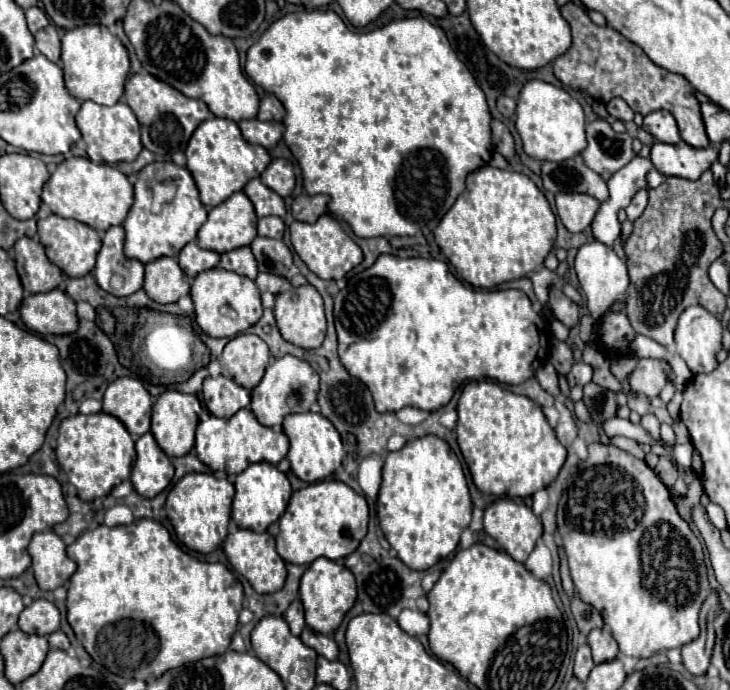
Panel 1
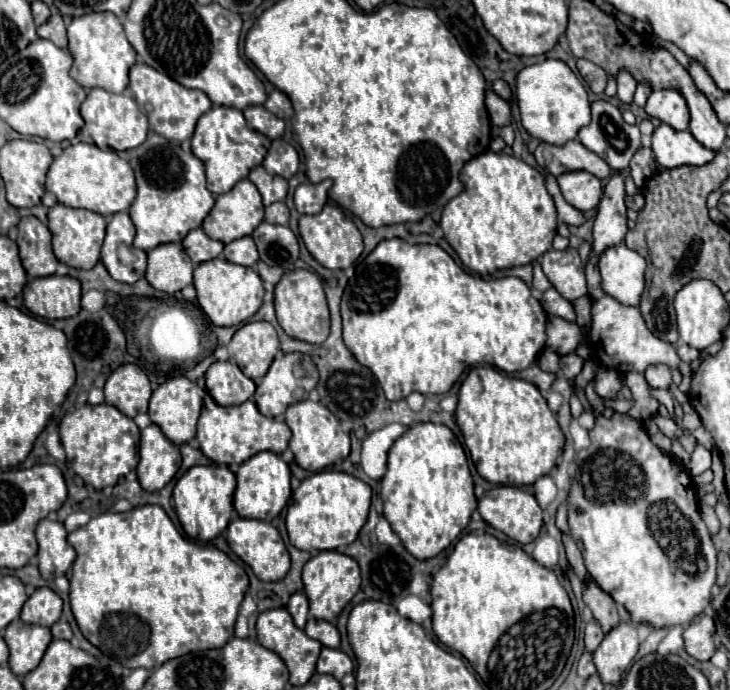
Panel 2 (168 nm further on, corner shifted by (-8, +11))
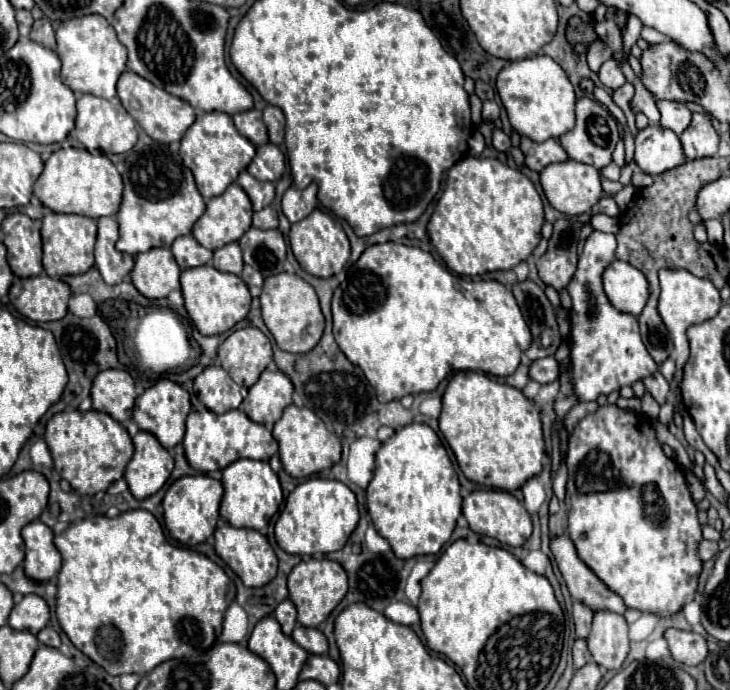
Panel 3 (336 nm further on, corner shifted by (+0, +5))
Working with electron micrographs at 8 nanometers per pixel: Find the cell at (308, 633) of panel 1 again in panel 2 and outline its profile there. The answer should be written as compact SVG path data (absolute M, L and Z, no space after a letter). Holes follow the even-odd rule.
M310 618L308 624L306 624L306 628L304 628L304 632L310 638L318 640L322 646L328 646L328 648L338 648L340 646L340 634L338 634L336 626L330 624L330 622Z

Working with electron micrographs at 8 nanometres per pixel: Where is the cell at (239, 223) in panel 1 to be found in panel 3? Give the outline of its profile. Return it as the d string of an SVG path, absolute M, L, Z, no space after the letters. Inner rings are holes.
M230 184L224 194L206 204L206 212L194 224L192 234L204 248L218 250L236 242L252 226L252 214L248 194L238 184Z

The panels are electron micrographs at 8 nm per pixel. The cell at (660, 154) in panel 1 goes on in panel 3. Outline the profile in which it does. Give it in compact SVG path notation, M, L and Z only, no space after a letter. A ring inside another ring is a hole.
M654 124L638 132L634 160L646 174L656 176L672 170L674 166L682 166L682 162L686 162L686 156L682 152L678 136L672 130Z

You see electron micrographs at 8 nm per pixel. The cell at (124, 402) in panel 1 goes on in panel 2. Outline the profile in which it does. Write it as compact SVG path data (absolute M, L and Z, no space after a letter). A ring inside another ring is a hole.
M124 364L116 368L104 384L106 404L116 406L128 418L148 410L150 394L150 380L136 364Z

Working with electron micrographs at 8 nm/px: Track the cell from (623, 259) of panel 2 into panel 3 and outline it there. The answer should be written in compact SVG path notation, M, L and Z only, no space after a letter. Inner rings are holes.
M614 260L604 270L604 292L618 312L638 316L648 300L648 280L624 260Z

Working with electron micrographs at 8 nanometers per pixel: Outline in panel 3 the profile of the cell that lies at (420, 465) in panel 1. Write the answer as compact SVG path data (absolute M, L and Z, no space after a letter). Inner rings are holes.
M408 424L396 430L396 434L380 446L376 454L374 478L366 490L366 504L376 530L390 542L394 554L402 560L424 554L438 554L440 548L450 540L456 528L456 520L462 514L460 482L446 448L428 424Z

